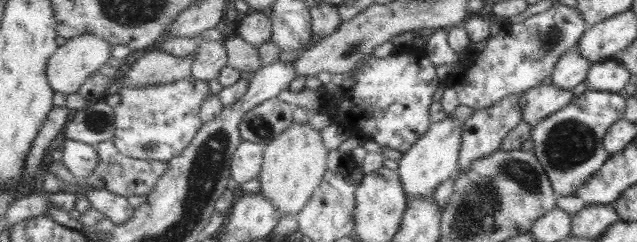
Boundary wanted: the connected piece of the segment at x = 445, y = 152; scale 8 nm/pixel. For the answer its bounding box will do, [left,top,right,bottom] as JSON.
[398,116,463,199]

